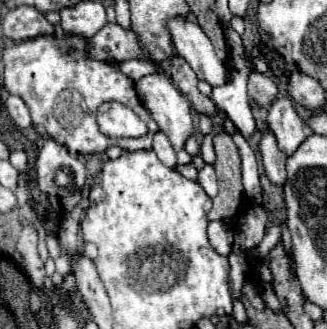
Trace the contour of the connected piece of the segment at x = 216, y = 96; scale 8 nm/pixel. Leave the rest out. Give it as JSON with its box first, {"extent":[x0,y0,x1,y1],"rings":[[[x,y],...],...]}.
{"extent":[210,68,256,138],"rings":[[[244,68],[244,74],[236,74],[228,84],[228,88],[214,88],[210,98],[216,102],[218,108],[226,112],[226,116],[236,124],[242,136],[250,138],[256,132],[256,122],[248,106],[246,80],[248,80],[248,70]]]}

